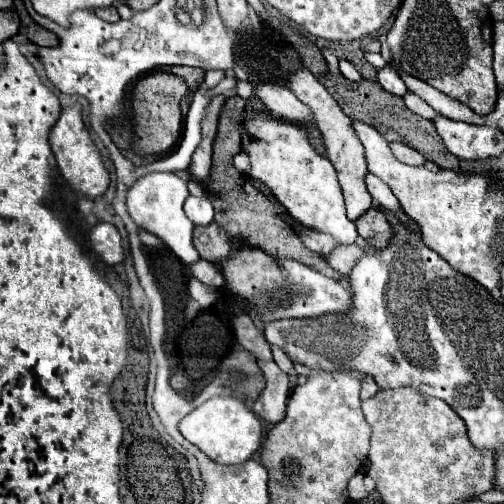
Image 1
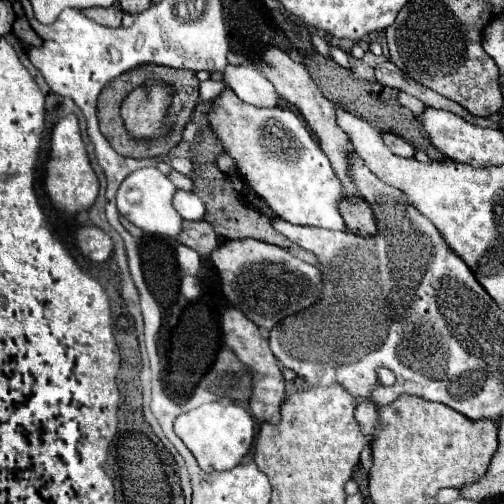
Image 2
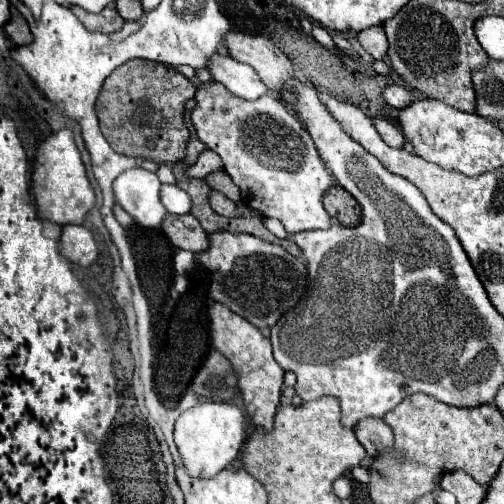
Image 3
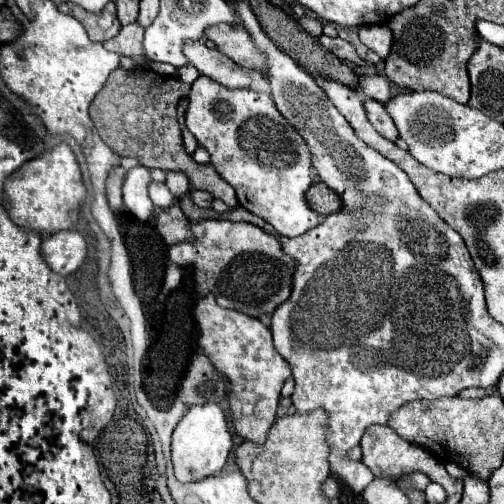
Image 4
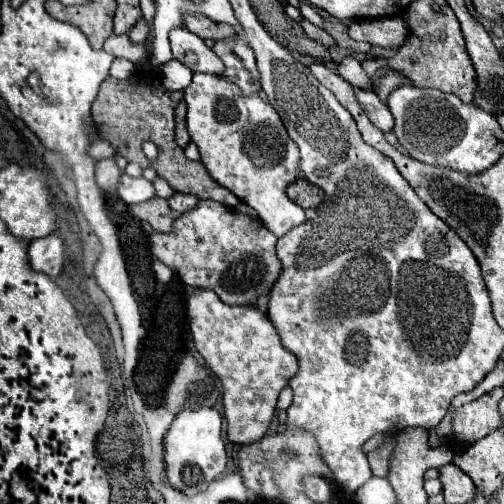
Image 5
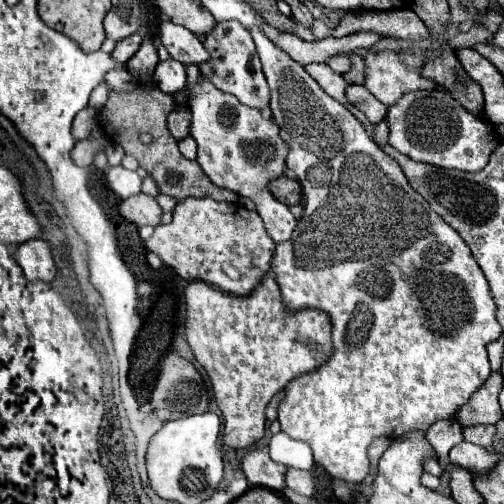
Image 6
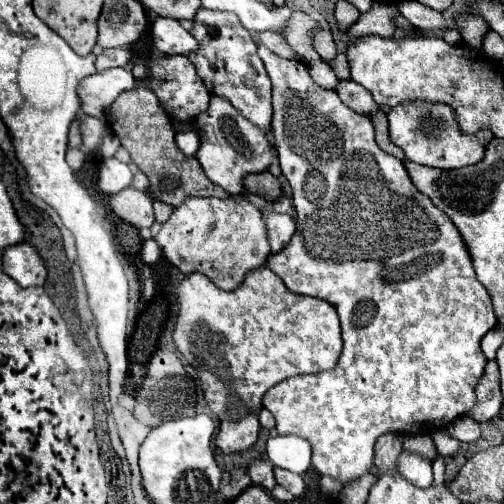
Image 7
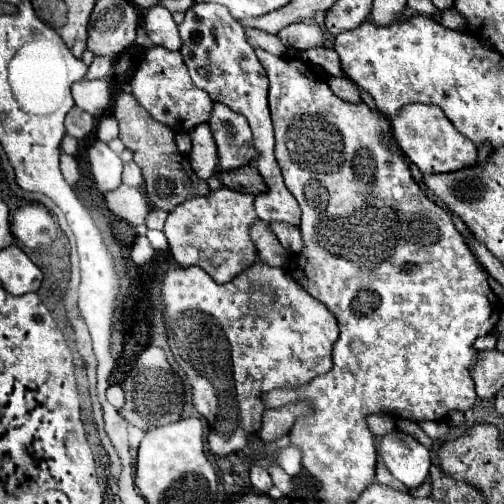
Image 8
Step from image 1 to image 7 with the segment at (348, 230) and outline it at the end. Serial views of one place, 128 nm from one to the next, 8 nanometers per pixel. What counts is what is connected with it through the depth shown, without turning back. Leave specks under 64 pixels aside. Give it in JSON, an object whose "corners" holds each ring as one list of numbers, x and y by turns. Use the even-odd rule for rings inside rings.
{"corners":[[212,96,208,110,196,116,194,124,198,126,198,134,204,136,200,138,200,150,196,152,196,158,204,174,228,194,244,194,244,176,260,174,272,164,274,152,266,132,252,126,252,122,246,120,230,100],[262,210,266,228,268,228,268,240,272,246,272,252,280,252,294,234,294,220,288,214,280,214,274,210]]}

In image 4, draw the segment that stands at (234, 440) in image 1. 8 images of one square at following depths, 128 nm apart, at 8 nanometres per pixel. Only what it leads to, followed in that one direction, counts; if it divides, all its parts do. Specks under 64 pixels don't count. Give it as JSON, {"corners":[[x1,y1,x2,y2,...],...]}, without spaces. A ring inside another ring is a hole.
{"corners":[[220,404,192,406,172,432,172,462,174,474,180,482,196,482,220,472,232,448,232,434,228,430,226,412]]}

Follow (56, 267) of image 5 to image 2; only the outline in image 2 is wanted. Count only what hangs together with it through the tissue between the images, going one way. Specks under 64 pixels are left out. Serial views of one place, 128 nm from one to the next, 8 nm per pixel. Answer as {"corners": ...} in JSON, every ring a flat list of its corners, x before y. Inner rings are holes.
{"corners":[[82,226,76,232,80,252,92,262,106,262,114,252,112,238,98,226]]}

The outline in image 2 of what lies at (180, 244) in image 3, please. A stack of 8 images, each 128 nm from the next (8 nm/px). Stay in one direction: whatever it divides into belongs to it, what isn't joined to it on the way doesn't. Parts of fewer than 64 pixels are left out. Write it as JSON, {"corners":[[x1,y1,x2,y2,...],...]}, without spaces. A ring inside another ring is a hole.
{"corners":[[206,220,184,222,184,228,182,228,178,240,184,242,186,246,194,248,202,258,208,258,220,246,220,240,218,240,212,224,208,224]]}

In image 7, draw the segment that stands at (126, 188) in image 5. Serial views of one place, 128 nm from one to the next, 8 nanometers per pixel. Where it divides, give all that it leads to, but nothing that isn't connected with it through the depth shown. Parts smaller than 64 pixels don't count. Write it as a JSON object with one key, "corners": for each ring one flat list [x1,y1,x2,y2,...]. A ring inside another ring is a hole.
{"corners":[[116,158,102,160,98,172,98,186,104,194,116,194,120,190,130,188,130,184,132,184,132,170,128,168,128,164]]}

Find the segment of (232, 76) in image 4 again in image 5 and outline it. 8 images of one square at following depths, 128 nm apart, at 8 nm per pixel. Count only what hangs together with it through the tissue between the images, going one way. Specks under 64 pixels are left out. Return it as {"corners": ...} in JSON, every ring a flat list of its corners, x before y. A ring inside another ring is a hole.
{"corners":[[176,28,170,32,170,44,172,54,178,62,188,66,192,72,204,72,204,74,224,74,222,60,212,52,212,48,206,46,202,38,188,32,186,28]]}

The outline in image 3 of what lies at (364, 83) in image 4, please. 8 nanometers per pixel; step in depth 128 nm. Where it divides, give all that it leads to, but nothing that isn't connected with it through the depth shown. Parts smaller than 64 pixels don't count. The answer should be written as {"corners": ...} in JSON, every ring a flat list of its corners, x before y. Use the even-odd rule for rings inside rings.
{"corners":[[392,84,392,86,388,86,388,88,384,90,384,100,386,100,388,104,392,104,394,108,398,108,398,110,406,108,408,104,412,104,410,92,408,92,406,88,398,86,398,84]]}

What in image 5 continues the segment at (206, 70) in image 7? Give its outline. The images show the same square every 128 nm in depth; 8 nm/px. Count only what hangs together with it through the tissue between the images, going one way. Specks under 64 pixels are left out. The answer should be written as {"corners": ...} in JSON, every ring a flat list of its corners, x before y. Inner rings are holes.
{"corners":[[240,36,230,38,230,40,220,40,214,44,212,50,218,54,218,58,226,66,224,78,238,84,244,94,254,94,262,90,254,52]]}

